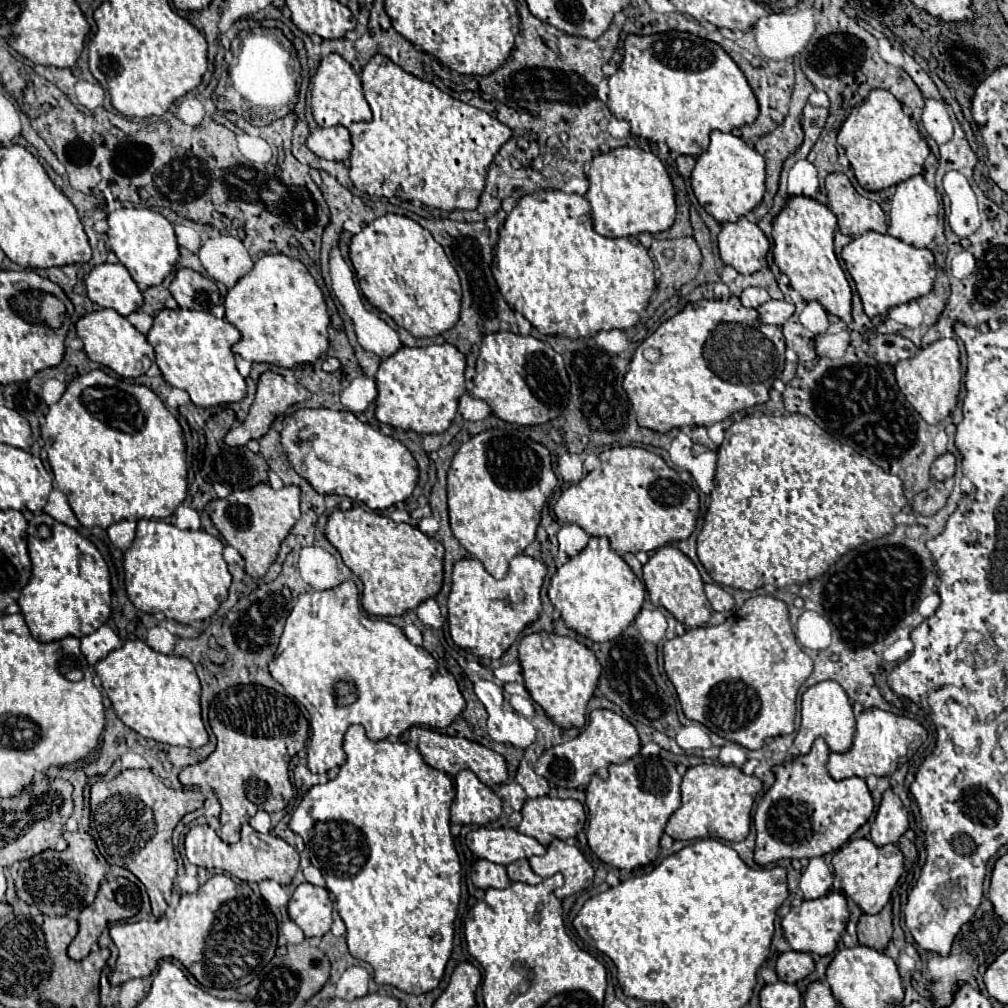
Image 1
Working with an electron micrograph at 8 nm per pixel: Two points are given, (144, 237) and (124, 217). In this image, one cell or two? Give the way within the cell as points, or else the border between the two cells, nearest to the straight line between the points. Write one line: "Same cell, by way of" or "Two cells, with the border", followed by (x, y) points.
Same cell, by way of (134, 228)

